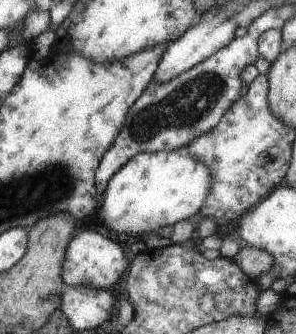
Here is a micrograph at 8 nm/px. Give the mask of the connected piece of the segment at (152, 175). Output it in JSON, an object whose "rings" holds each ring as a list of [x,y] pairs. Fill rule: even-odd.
{"rings":[[[188,149],[138,153],[110,181],[102,197],[100,221],[118,233],[134,237],[157,233],[158,229],[174,226],[200,215],[213,189],[213,171],[190,155]]]}

